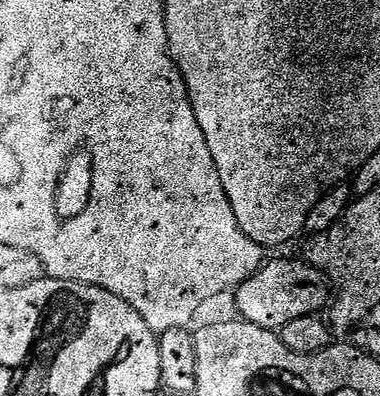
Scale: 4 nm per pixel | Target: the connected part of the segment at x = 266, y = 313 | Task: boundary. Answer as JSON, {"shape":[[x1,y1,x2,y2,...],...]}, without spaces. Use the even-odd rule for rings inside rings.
{"shape":[[278,258,275,262,267,261,252,277,241,282,233,291,232,297,238,305,237,317,243,322,251,322,265,330,281,331,282,327,292,324,292,320,300,320,309,314,317,315,322,312,318,310,327,309,332,298,332,290,331,287,330,290,326,287,326,282,328,283,327,275,311,265,309,261,297,262,294,258]]}

